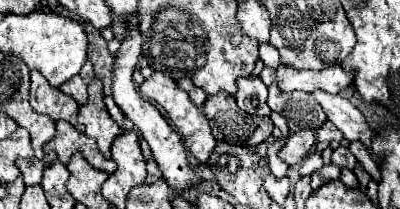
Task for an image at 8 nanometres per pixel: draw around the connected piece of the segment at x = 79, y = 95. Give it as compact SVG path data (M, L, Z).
M74 76L74 78L68 80L66 84L62 84L60 90L62 90L64 94L70 94L80 106L86 102L86 84L82 82L80 76Z

